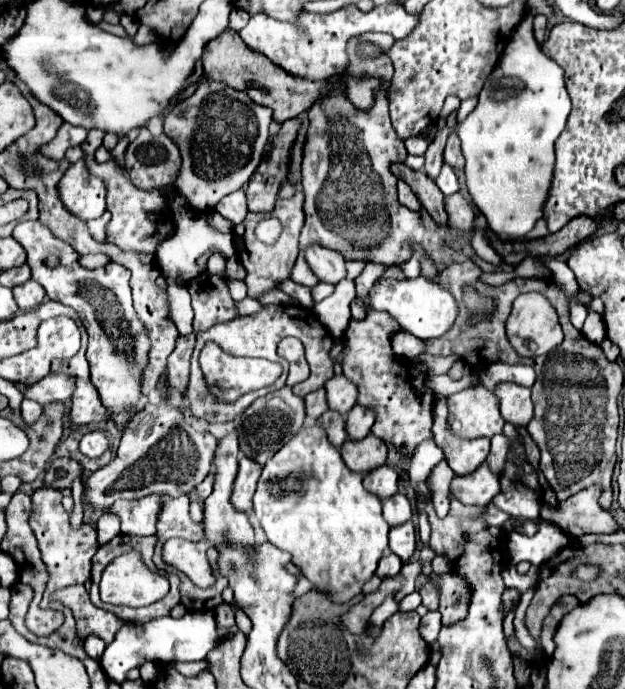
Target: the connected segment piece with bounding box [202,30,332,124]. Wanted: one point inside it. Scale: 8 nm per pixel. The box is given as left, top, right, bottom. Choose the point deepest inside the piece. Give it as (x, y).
(227, 58)

